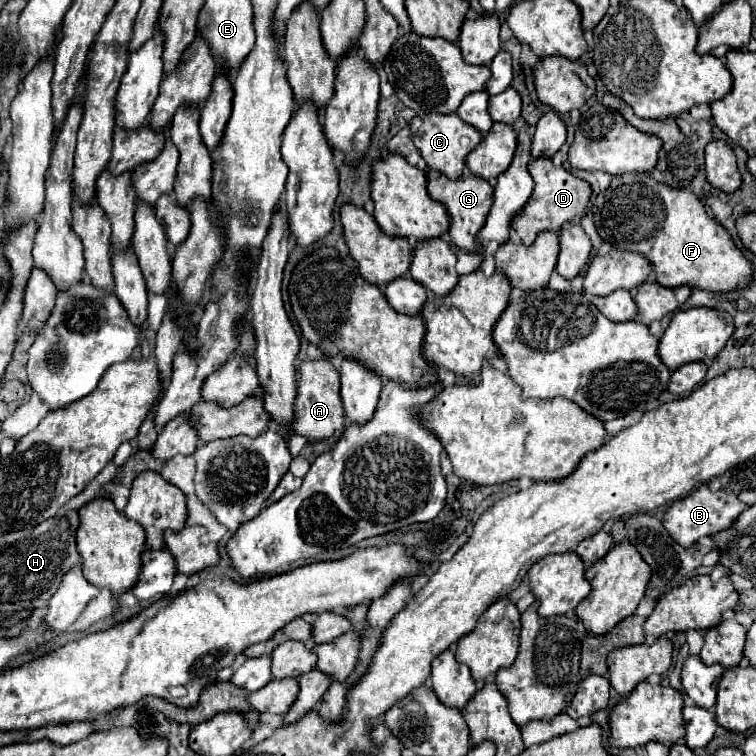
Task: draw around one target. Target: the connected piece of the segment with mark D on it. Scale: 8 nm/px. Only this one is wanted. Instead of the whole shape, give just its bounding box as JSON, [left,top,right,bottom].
[511,158,591,244]

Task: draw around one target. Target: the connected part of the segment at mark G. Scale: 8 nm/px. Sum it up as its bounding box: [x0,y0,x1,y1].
[427,174,493,252]

